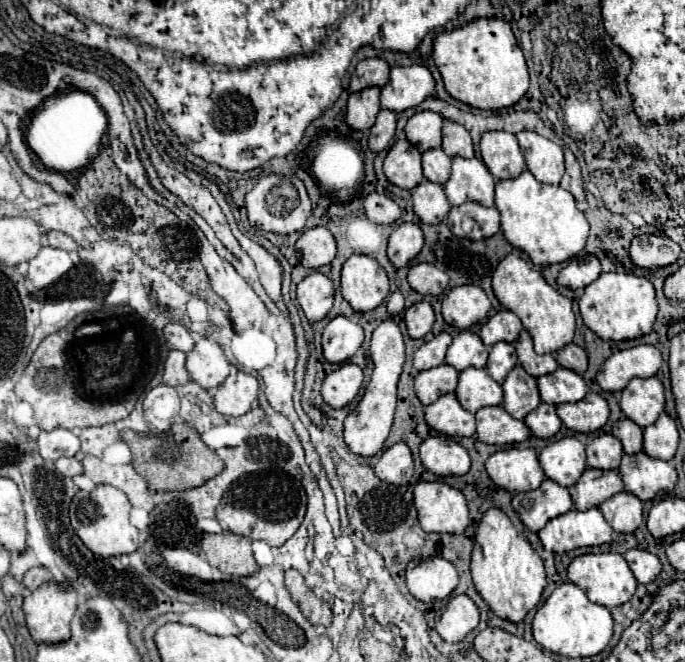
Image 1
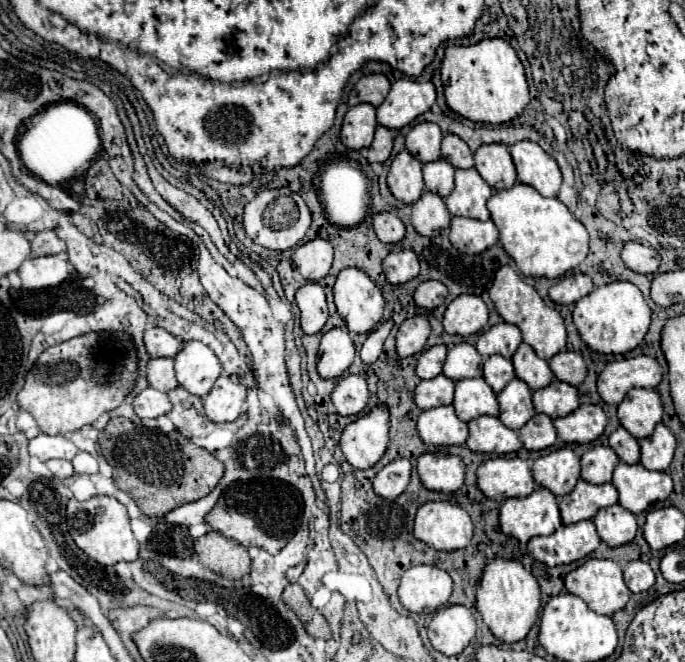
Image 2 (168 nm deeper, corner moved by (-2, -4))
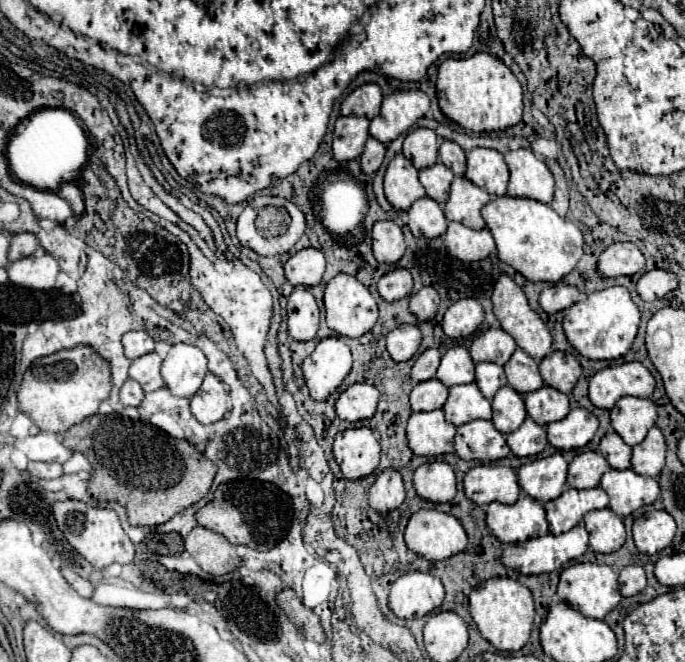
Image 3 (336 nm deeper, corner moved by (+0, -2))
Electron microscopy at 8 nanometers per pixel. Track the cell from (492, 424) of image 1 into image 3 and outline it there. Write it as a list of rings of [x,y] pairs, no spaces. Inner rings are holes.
[[[473,420],[457,428],[455,454],[463,460],[501,460],[509,452],[505,434],[491,420]]]

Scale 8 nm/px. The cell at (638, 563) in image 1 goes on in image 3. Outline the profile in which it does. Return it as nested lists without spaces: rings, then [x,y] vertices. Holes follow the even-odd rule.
[[[631,564],[619,572],[619,586],[621,586],[621,594],[625,598],[639,594],[645,588],[645,584],[647,584],[647,576],[645,576],[643,566]]]

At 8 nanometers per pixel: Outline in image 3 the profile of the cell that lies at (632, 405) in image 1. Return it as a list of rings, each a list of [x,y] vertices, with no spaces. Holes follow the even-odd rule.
[[[623,396],[611,410],[611,426],[629,446],[643,442],[655,420],[657,406],[649,398]]]

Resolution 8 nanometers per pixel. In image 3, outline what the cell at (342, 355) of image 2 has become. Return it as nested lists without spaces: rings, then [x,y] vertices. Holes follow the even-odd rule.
[[[341,336],[323,338],[303,362],[303,376],[315,400],[335,392],[351,370],[351,352]]]

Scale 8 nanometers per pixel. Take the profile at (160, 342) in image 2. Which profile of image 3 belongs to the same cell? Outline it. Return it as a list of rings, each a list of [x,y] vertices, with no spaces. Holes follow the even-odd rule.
[[[135,330],[135,332],[127,332],[123,336],[123,346],[125,346],[125,356],[135,360],[139,356],[145,356],[149,352],[155,352],[155,344],[157,340],[153,340],[145,330]]]

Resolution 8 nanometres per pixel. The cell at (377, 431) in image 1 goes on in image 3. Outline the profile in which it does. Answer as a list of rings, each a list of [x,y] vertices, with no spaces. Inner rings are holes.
[[[347,428],[335,436],[333,456],[349,480],[369,476],[379,466],[379,440],[371,428]]]

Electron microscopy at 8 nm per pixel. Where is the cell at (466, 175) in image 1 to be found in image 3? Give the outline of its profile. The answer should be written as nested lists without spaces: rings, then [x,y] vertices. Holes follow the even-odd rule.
[[[455,176],[451,184],[449,202],[445,204],[445,216],[449,220],[461,222],[473,230],[481,230],[485,226],[485,220],[481,216],[481,208],[491,200],[491,196],[475,186],[465,176]]]

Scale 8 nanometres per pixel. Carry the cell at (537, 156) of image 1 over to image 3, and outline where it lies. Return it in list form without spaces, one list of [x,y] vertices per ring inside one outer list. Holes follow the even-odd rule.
[[[529,148],[511,150],[505,154],[505,162],[511,172],[509,196],[533,198],[539,202],[551,202],[555,190],[555,178],[549,166],[539,160]]]

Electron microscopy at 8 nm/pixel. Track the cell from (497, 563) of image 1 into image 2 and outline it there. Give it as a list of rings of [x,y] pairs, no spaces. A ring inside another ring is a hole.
[[[493,560],[487,564],[483,578],[477,584],[475,608],[483,618],[483,624],[507,644],[523,640],[539,616],[539,584],[531,572],[517,560]]]

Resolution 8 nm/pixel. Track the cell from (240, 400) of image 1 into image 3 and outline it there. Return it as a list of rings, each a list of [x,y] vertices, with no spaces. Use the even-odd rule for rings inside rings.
[[[207,374],[201,388],[191,398],[193,416],[201,424],[211,424],[211,422],[221,420],[229,410],[231,410],[229,392],[225,384],[215,374]]]

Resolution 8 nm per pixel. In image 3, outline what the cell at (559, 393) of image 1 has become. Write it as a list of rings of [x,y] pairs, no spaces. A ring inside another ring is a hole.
[[[543,386],[541,390],[529,392],[525,396],[525,408],[527,414],[541,426],[555,420],[563,420],[571,410],[569,396],[561,394],[551,386]]]

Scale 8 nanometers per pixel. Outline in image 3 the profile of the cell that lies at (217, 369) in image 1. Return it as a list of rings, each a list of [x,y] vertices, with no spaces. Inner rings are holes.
[[[175,344],[163,360],[161,374],[175,396],[191,398],[207,374],[207,356],[197,346]]]

